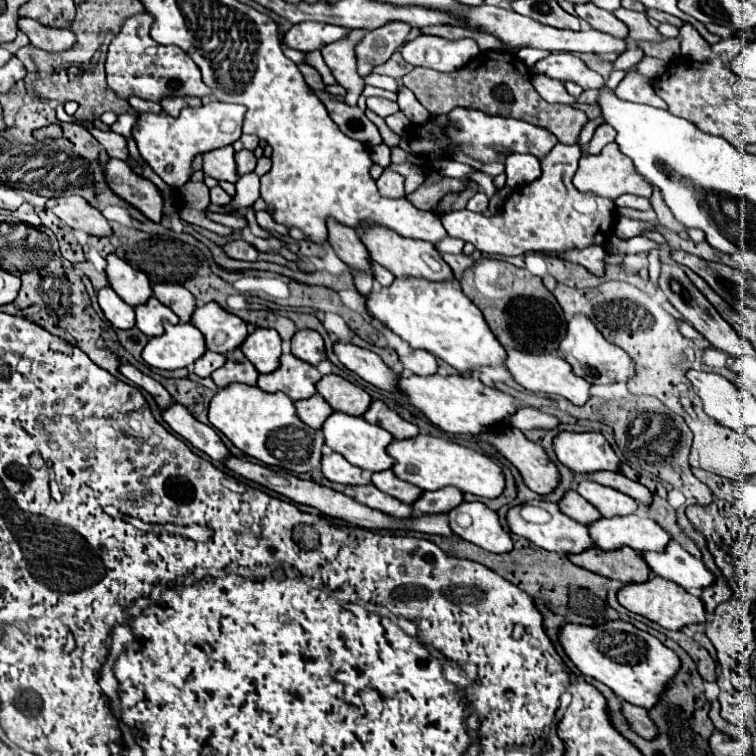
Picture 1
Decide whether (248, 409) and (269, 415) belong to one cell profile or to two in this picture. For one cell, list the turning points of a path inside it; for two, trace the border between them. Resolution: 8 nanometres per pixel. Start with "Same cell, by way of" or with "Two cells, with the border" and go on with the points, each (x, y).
Same cell, by way of (259, 410)

